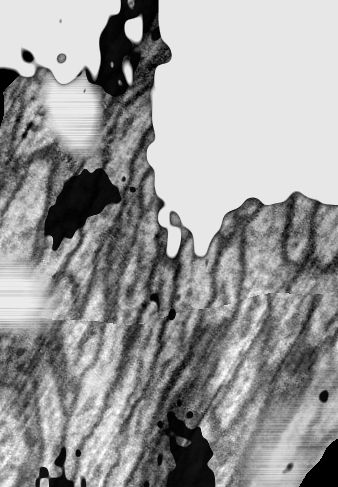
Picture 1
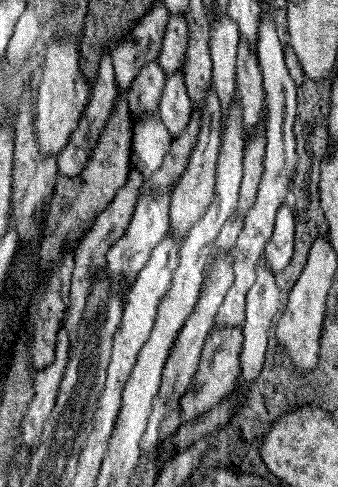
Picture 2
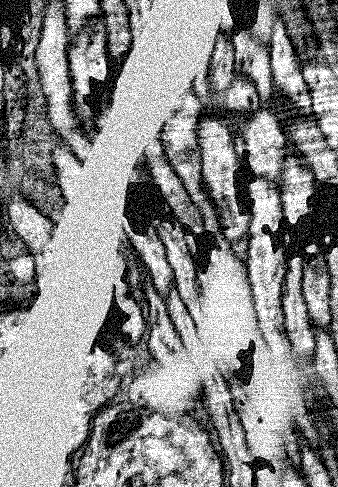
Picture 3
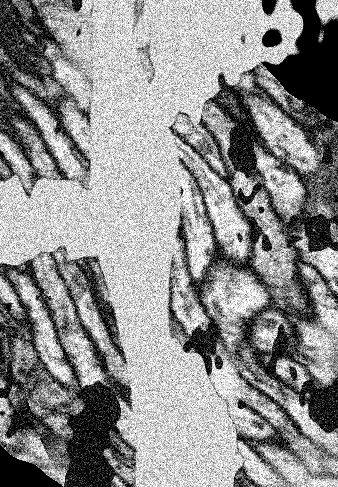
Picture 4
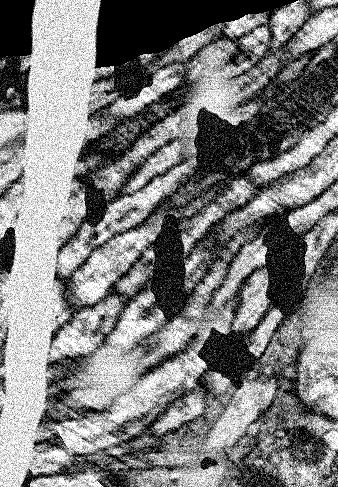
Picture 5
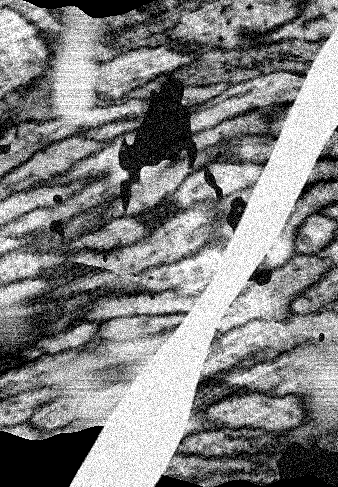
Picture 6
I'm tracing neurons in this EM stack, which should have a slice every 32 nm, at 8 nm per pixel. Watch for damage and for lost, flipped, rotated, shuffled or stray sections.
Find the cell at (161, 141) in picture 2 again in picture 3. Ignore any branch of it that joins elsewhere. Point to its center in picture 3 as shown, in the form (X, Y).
(244, 98)

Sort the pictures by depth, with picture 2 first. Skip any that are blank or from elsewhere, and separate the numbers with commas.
2, 1, 5, 6, 4, 3

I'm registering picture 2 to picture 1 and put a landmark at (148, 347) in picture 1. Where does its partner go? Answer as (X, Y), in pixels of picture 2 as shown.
(146, 354)

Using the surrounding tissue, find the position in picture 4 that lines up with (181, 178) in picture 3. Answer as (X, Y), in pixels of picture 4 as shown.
(105, 319)

